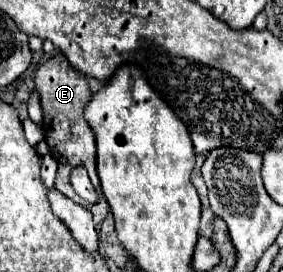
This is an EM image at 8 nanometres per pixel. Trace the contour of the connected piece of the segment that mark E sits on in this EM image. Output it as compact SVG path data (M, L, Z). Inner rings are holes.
M59 54L59 56L53 56L49 58L45 64L39 66L37 70L37 76L35 76L35 86L41 94L41 106L43 106L43 134L45 134L45 140L51 148L51 156L57 160L59 164L59 170L55 178L55 188L61 190L63 194L69 194L71 200L75 200L78 204L85 206L87 210L91 210L93 218L95 218L95 224L101 224L105 220L105 216L109 214L109 204L103 196L103 190L101 190L101 184L99 184L99 176L97 176L97 148L95 148L95 134L91 130L91 126L87 124L85 116L83 116L83 110L87 106L87 102L91 100L91 88L87 84L87 78L79 72L75 72L69 64L69 60ZM77 166L85 166L88 171L88 175L93 184L95 184L95 190L99 194L99 202L97 204L87 204L82 198L77 196L77 192L71 188L71 182L69 182L69 174L73 168Z

